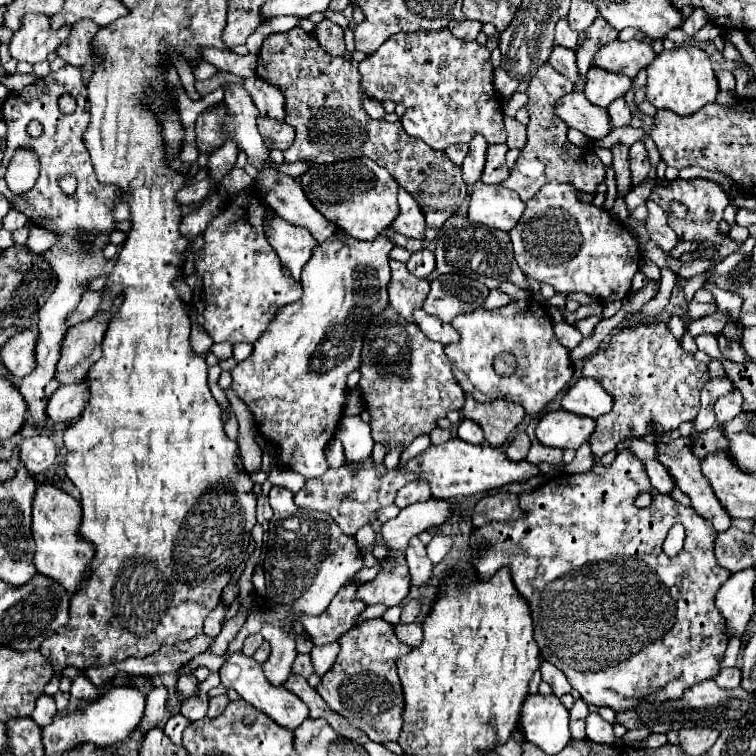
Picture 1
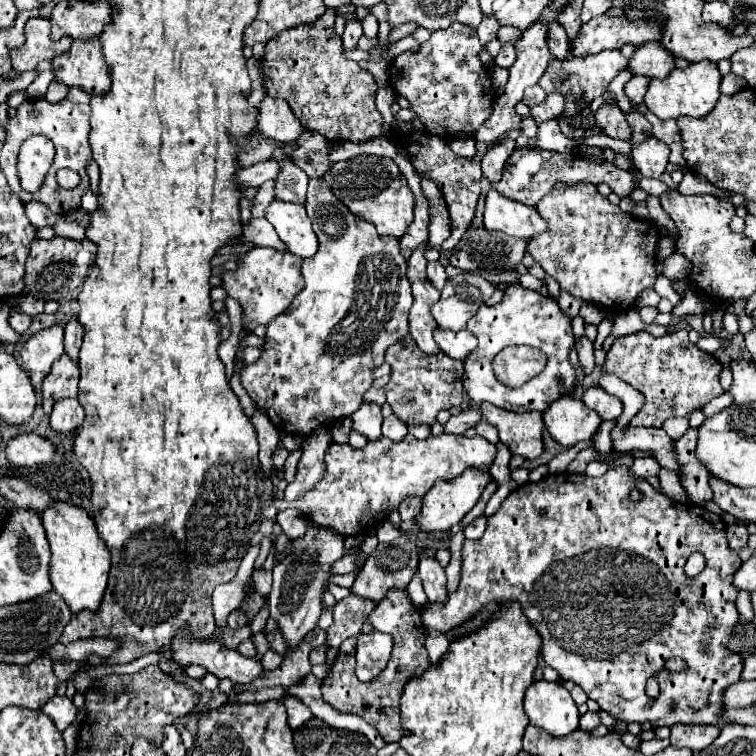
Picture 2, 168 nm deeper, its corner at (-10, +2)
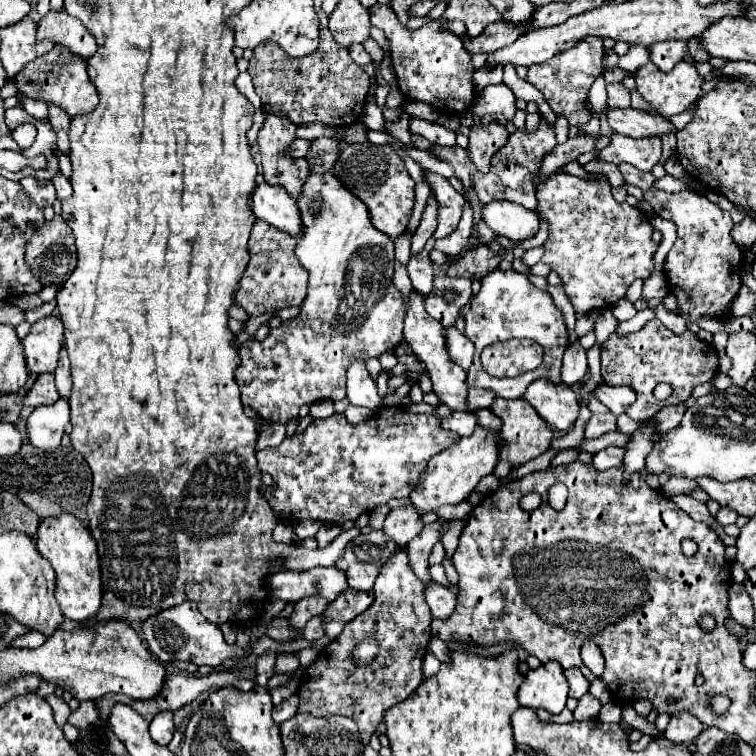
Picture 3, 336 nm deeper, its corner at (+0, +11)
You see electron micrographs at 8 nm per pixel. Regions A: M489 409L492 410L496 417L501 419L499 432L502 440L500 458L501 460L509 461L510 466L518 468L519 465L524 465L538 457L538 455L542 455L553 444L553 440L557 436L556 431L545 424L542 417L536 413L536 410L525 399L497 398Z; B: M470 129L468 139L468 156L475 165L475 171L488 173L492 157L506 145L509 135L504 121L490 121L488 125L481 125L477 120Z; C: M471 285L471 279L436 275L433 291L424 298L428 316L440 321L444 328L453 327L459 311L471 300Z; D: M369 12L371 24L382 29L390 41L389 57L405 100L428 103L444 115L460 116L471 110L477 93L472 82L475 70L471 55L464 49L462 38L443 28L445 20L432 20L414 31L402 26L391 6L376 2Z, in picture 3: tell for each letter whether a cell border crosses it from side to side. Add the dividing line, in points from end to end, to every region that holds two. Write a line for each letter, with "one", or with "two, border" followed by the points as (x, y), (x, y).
A: one
B: one
C: one
D: one

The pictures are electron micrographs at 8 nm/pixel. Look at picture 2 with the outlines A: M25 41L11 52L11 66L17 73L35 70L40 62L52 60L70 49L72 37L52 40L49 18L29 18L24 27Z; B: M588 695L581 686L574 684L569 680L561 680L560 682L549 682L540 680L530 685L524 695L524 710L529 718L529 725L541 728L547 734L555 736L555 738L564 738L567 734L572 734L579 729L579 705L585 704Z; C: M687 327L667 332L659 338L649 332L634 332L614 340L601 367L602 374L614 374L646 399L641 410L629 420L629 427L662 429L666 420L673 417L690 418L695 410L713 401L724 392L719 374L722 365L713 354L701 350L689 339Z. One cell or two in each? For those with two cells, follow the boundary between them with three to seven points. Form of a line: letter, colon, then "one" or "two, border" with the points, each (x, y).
A: one
B: two, border (558, 683), (569, 694), (578, 705)
C: one

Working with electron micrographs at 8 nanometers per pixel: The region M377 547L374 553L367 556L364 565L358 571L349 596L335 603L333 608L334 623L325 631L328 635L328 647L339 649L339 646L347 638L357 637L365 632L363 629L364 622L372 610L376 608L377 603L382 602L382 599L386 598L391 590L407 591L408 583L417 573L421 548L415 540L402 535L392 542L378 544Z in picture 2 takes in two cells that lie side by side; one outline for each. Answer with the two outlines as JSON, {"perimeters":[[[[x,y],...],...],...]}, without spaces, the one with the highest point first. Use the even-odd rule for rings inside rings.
{"perimeters":[[[[406,535],[386,544],[378,544],[377,547],[374,553],[367,556],[364,565],[358,571],[351,593],[380,603],[391,590],[407,591],[408,583],[411,582],[411,578],[415,577],[418,570],[421,548],[415,540],[407,538]]],[[[354,593],[336,602],[333,608],[334,623],[325,631],[328,635],[328,647],[339,649],[347,638],[357,637],[365,632],[364,622],[376,606],[377,602],[358,597]]]]}

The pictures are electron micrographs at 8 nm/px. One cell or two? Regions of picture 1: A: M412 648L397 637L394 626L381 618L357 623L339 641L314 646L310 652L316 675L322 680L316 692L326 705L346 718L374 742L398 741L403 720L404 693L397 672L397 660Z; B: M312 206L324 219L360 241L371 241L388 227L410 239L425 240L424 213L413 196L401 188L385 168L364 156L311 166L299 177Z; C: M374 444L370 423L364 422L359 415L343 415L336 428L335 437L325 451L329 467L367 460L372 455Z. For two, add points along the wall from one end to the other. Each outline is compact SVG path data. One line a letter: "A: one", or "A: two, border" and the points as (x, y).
A: two, border (339, 641), (339, 650), (335, 660), (323, 676)
B: two, border (401, 188), (396, 196), (399, 211), (391, 222), (391, 226)
C: two, border (334, 437), (342, 444), (345, 462)

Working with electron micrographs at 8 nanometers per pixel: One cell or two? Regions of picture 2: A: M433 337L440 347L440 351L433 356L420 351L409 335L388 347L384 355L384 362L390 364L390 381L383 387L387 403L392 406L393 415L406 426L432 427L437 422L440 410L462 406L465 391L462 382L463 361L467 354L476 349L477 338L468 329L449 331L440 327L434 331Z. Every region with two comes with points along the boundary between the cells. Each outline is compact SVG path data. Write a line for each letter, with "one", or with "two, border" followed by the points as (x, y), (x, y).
A: two, border (440, 351), (442, 350), (451, 357), (462, 361)

